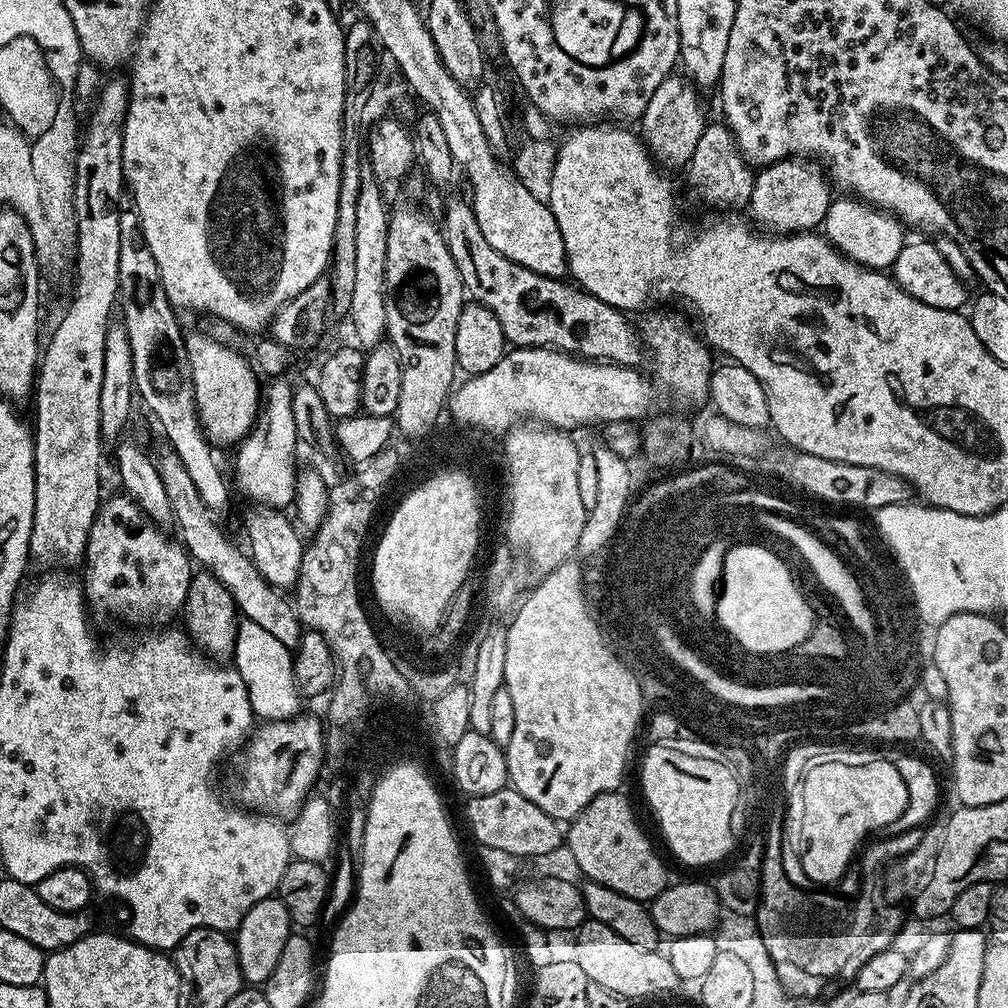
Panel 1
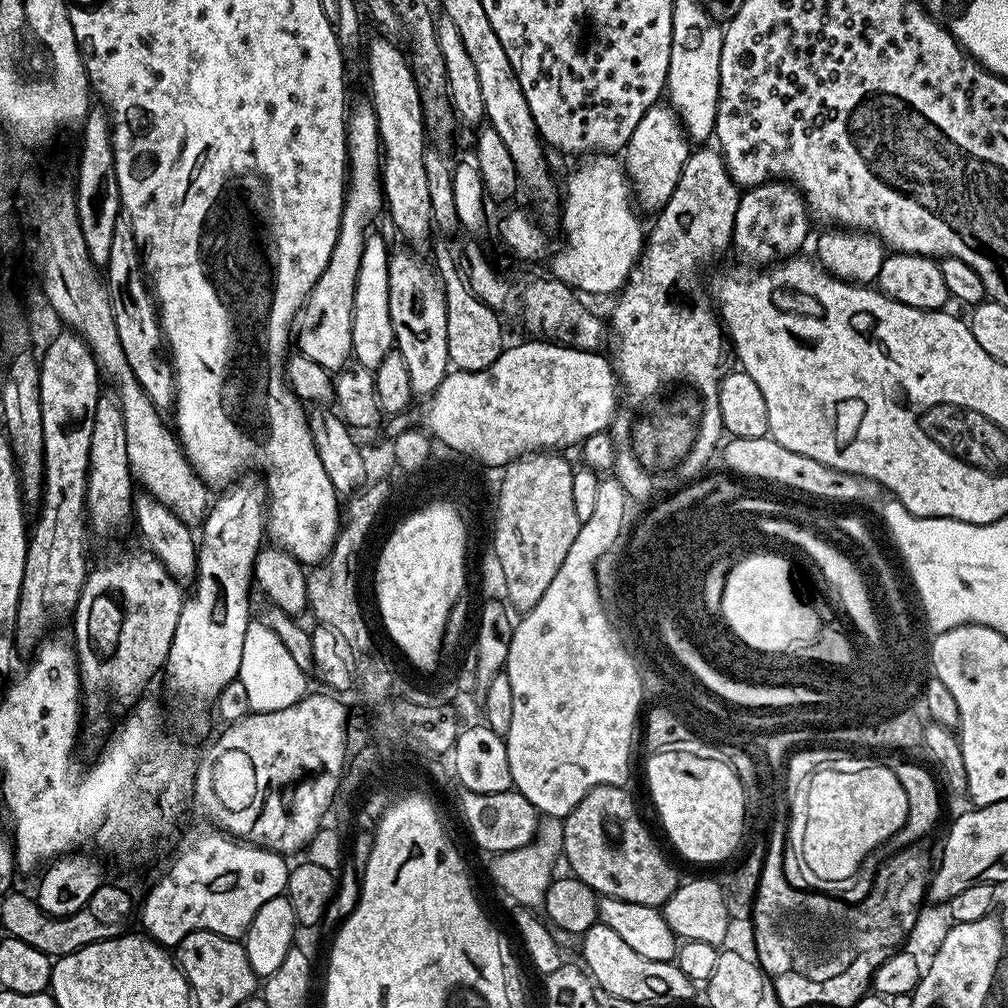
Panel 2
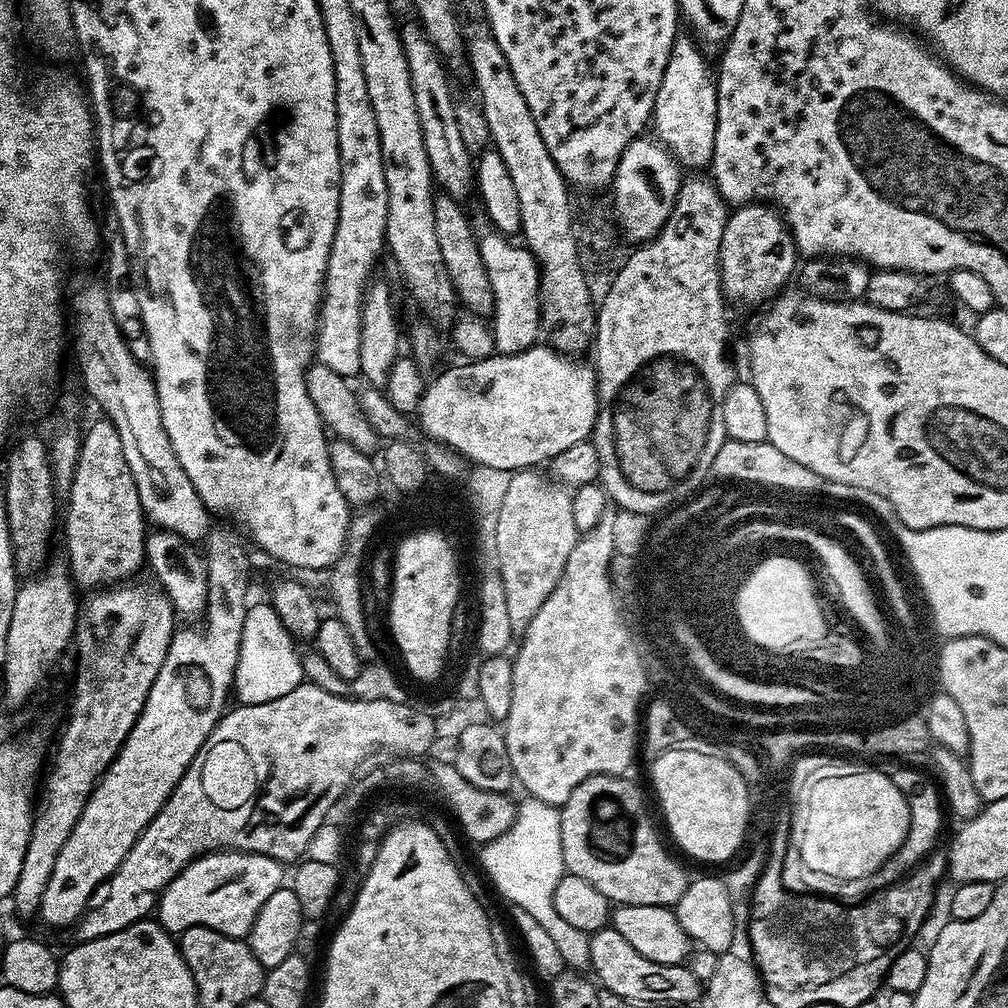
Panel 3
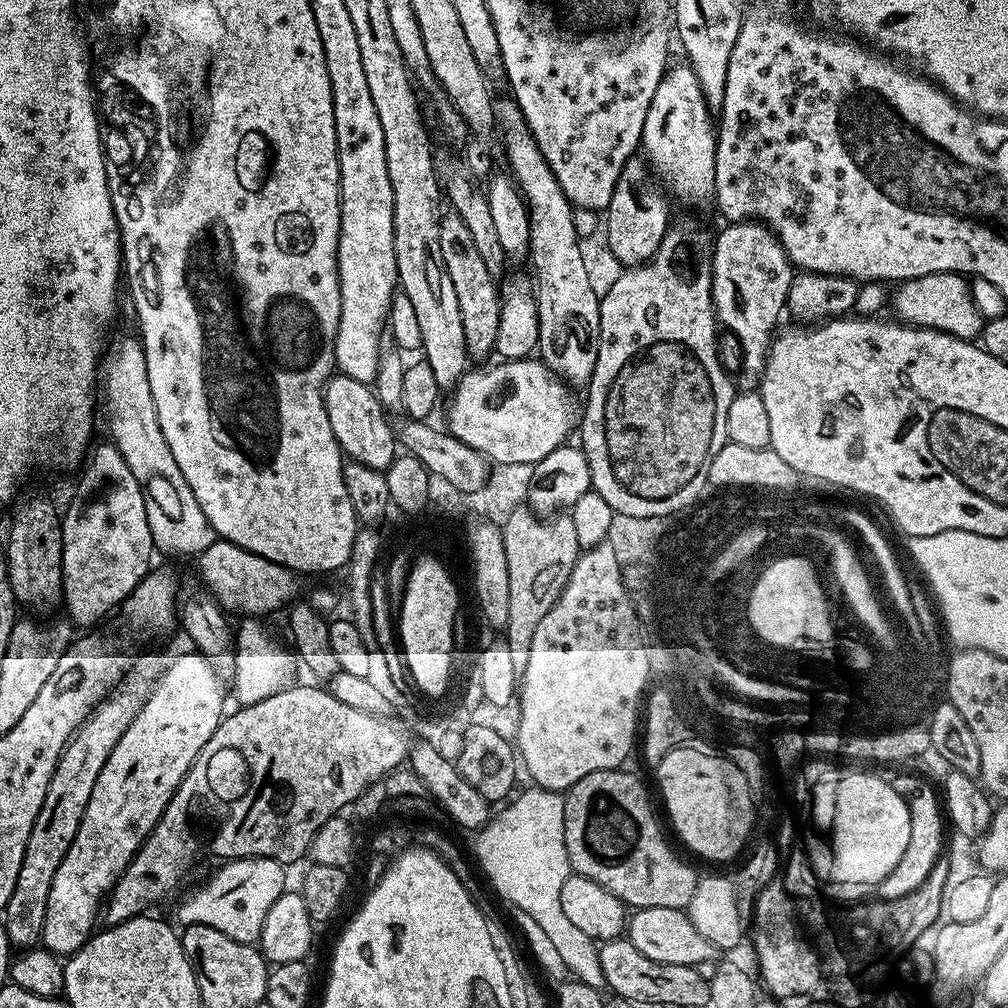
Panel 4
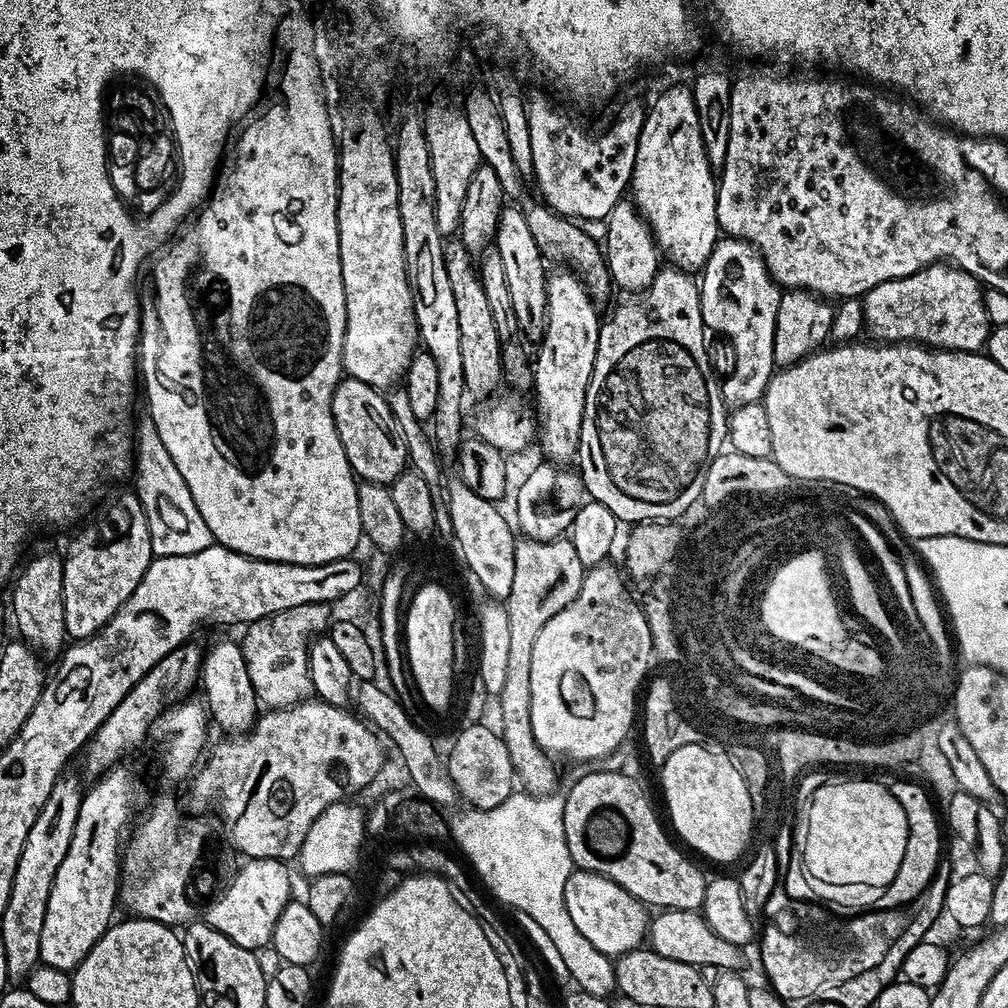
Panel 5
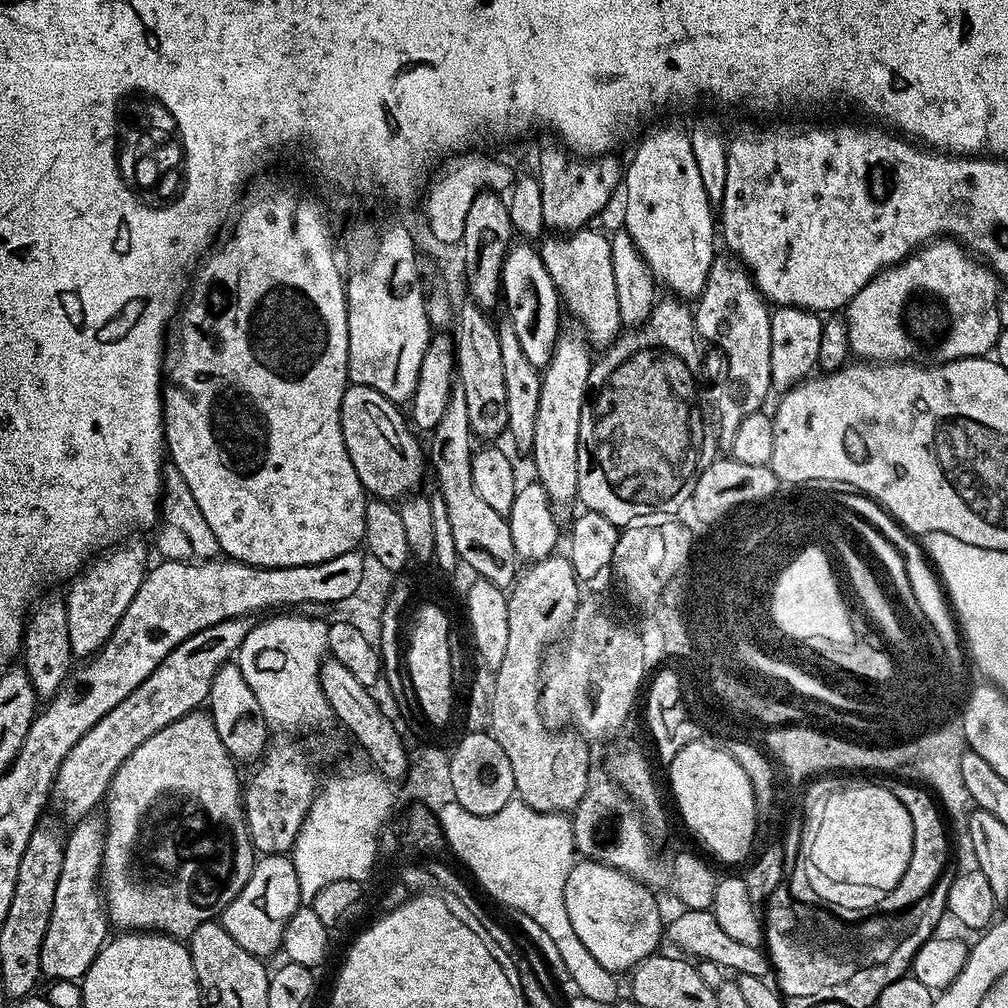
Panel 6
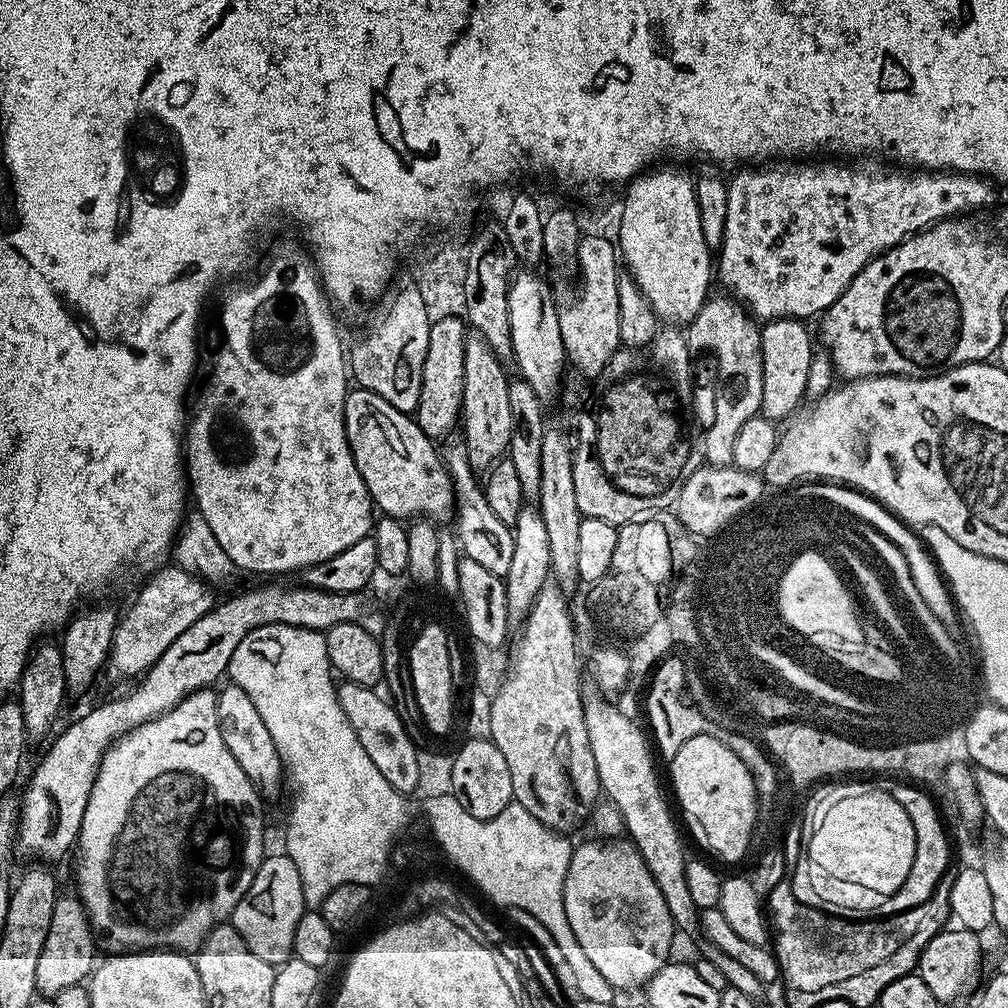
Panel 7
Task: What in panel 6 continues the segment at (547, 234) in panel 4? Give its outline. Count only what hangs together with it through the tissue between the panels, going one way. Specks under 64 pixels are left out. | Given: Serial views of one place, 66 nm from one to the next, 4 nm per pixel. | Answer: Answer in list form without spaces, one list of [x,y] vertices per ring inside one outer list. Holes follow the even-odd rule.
[[[565,323],[552,351],[550,362],[542,370],[538,422],[534,422],[534,442],[530,459],[536,467],[535,479],[545,488],[553,505],[568,504],[577,499],[578,426],[582,422],[582,406],[588,397],[588,379],[592,373],[594,352],[584,329]]]

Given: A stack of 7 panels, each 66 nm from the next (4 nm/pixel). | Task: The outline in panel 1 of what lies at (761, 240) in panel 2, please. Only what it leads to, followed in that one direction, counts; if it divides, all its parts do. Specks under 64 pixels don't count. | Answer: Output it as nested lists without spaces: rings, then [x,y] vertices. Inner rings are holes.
[[[808,158],[779,160],[761,167],[755,173],[748,199],[747,211],[752,212],[751,223],[768,234],[799,234],[819,229],[834,199],[828,188],[830,181],[821,165]]]

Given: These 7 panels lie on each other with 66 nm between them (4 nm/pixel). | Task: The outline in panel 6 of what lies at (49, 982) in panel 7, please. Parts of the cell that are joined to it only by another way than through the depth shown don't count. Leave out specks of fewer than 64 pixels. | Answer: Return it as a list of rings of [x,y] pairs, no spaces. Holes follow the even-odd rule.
[[[99,815],[84,817],[75,825],[73,832],[67,833],[64,841],[64,857],[62,870],[58,874],[58,882],[54,890],[54,906],[50,914],[50,926],[46,926],[46,938],[42,938],[42,954],[40,955],[41,973],[49,981],[74,980],[79,981],[86,970],[94,962],[110,936],[110,921],[102,899],[100,883],[100,863],[104,857],[104,833],[106,824]]]

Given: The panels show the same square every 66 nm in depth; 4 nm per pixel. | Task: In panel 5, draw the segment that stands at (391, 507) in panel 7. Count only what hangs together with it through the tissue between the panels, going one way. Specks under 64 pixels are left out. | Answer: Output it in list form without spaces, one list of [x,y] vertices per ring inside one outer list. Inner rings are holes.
[[[343,377],[335,388],[331,410],[347,461],[357,479],[391,485],[407,469],[408,450],[402,433],[387,399],[377,389],[352,377]]]

